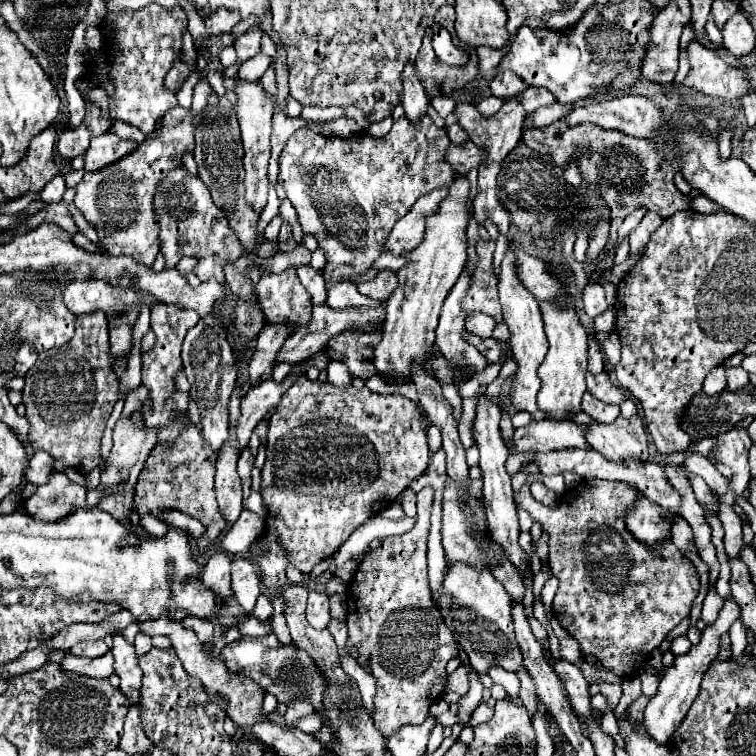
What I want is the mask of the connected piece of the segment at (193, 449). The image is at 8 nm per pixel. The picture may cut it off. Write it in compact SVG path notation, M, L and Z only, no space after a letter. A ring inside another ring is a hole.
M190 426L188 430L184 430L180 438L176 438L174 446L166 444L156 446L148 456L134 486L134 500L138 504L136 510L140 514L156 514L162 508L172 508L198 518L206 526L206 534L198 540L198 548L206 550L216 540L216 536L222 530L226 530L226 518L216 502L214 472L216 472L214 450L208 446L202 434L194 426Z

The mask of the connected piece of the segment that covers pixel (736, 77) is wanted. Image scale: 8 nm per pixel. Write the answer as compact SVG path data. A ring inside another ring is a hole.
M690 42L688 54L690 72L684 80L686 88L694 88L722 100L742 98L752 90L752 80L746 76L746 70L724 64L716 50L706 48L700 42Z

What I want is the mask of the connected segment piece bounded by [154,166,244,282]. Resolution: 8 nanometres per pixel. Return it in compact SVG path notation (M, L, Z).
M180 166L172 170L172 174L168 174L168 178L164 178L160 184L154 210L156 220L160 222L160 250L164 252L166 266L176 266L182 256L198 256L200 266L212 264L212 268L196 268L198 278L202 282L210 278L224 282L224 266L236 262L244 254L244 248L230 228L226 214L212 202L208 186Z

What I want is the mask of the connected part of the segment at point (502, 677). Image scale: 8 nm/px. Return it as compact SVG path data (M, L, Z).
M492 666L488 674L490 674L490 678L492 678L496 684L504 686L504 690L508 692L508 696L518 698L518 694L520 694L520 680L518 680L518 674L508 672L508 670L504 670L502 666Z

